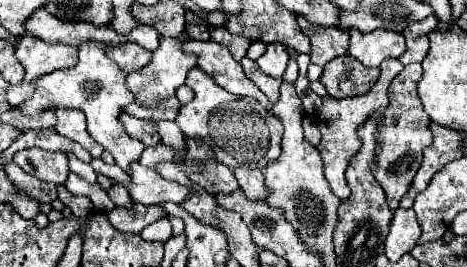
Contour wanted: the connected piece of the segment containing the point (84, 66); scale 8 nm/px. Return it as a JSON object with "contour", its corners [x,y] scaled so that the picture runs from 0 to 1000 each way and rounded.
{"contour":[[[184,154],[171,169],[171,228],[154,258],[133,258],[133,266],[111,266],[107,281],[94,281],[77,303],[77,341],[64,378],[43,393],[43,416],[56,431],[86,423],[103,401],[146,401],[146,408],[176,408],[184,423],[188,453],[188,498],[227,558],[244,581],[248,618],[257,618],[266,640],[274,633],[278,610],[296,603],[300,573],[308,566],[308,536],[283,521],[270,506],[270,483],[261,476],[253,431],[266,416],[274,386],[287,378],[283,348],[270,341],[270,273],[227,213],[227,184],[236,161],[210,161],[210,154]]]}

